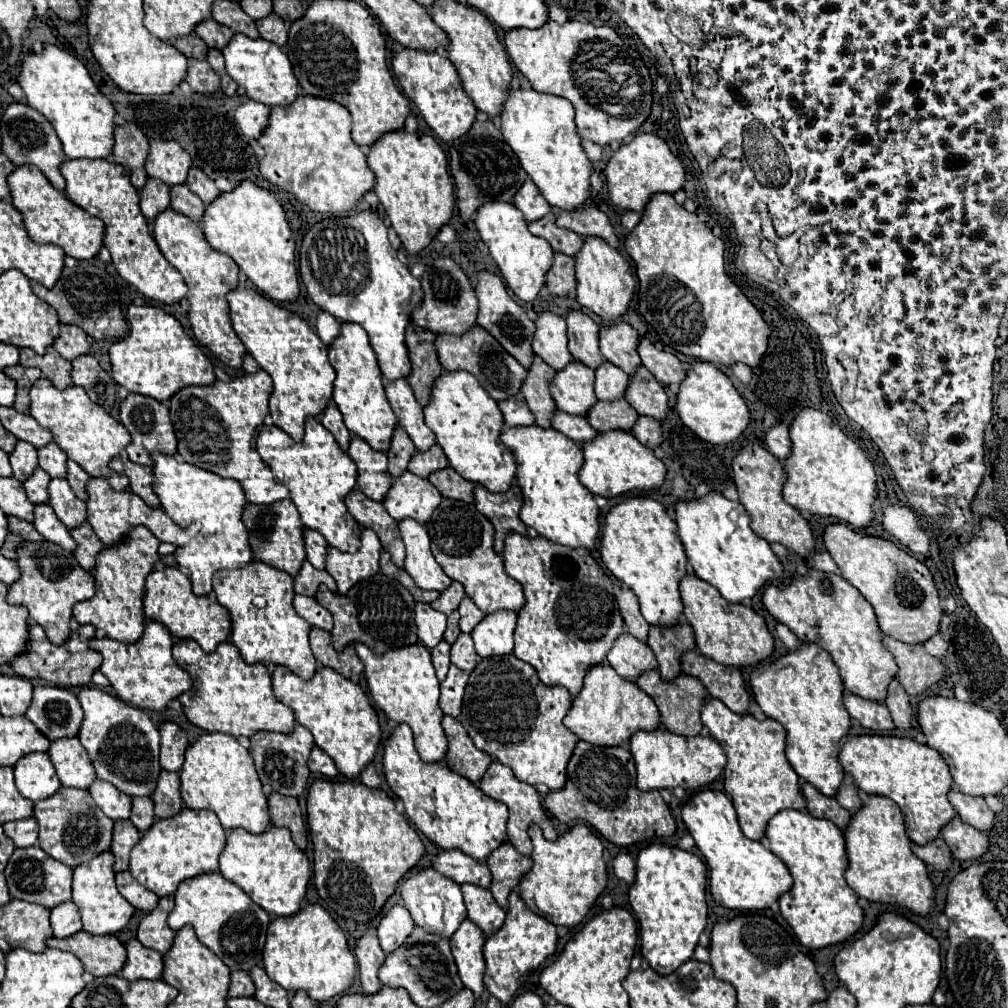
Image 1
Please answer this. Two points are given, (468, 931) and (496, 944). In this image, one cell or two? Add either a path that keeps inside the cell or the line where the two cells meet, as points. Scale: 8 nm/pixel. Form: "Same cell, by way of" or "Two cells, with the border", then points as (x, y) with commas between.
Two cells, with the border (485, 990), (485, 984), (483, 983), (485, 962), (482, 950), (483, 945), (486, 941), (486, 936)

